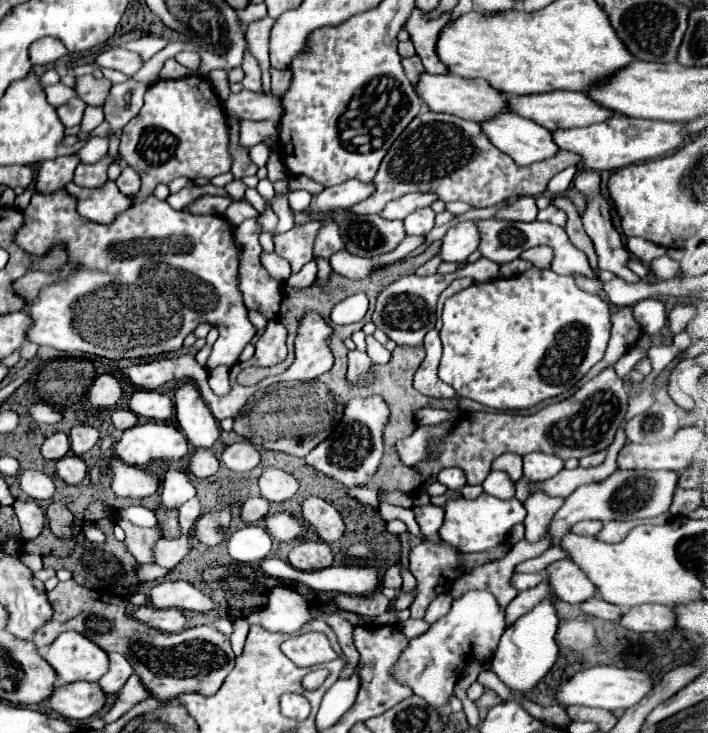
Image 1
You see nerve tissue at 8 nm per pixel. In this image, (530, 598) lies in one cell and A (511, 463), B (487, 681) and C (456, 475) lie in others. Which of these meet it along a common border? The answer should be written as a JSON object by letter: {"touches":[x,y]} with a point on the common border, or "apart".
{"A":"apart","B":"apart","C":"apart"}

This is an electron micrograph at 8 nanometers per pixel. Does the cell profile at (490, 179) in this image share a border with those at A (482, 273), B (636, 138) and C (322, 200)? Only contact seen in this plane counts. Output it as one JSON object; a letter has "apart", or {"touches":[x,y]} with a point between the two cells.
{"A":"apart","B":{"touches":[573,153]},"C":{"touches":[367,198]}}

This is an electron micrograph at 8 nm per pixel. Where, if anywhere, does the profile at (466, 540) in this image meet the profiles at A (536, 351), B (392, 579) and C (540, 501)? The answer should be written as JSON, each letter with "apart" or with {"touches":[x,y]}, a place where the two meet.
{"A":"apart","B":"apart","C":{"touches":[526,512]}}

